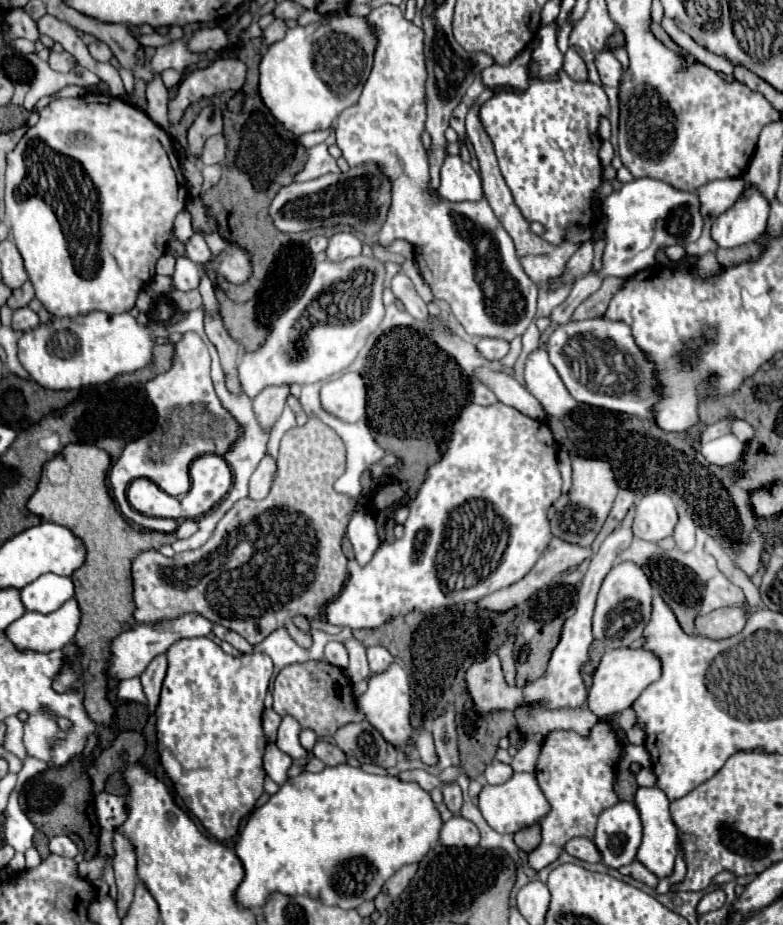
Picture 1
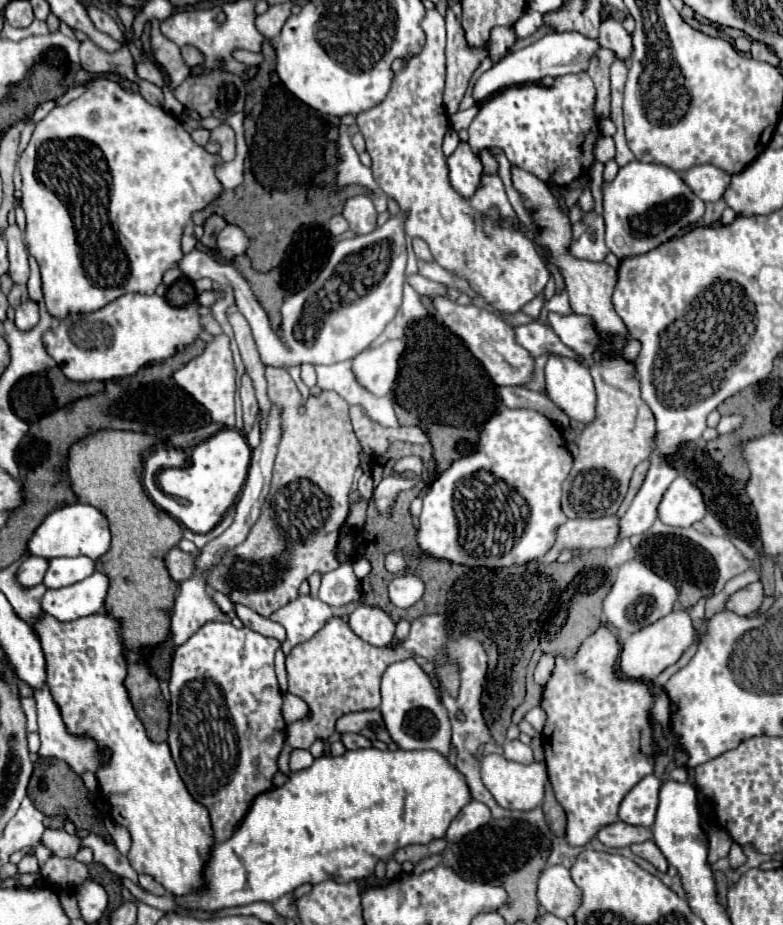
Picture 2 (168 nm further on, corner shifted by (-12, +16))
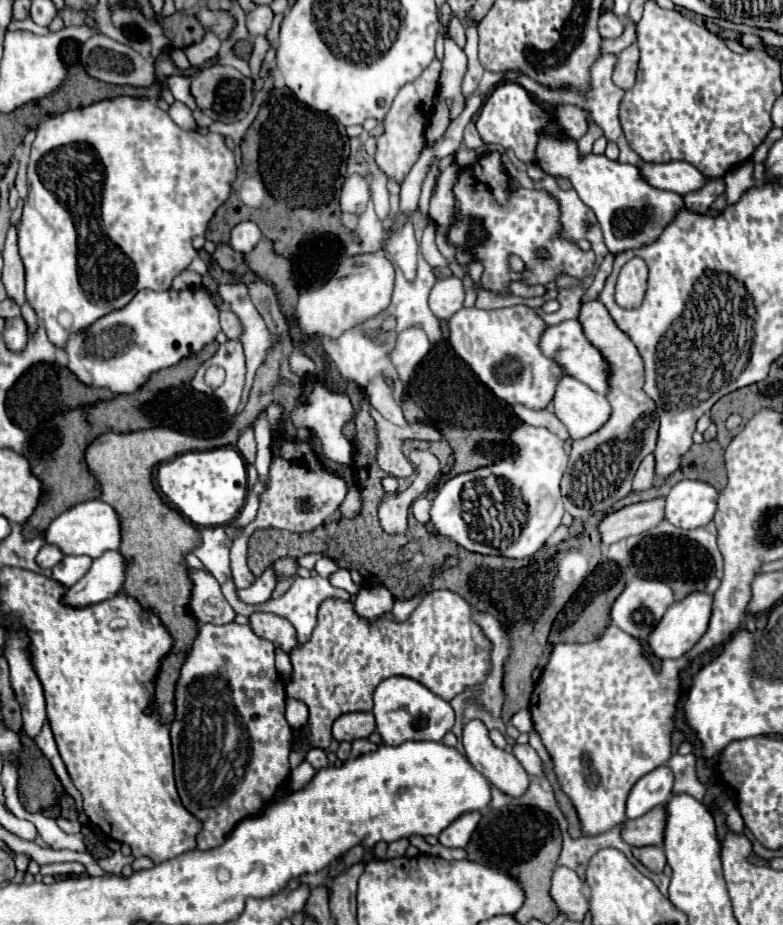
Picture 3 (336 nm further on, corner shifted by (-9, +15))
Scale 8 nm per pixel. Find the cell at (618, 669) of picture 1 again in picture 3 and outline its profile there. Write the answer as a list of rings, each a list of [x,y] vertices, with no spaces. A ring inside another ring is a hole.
[[[691,593],[687,595],[683,601],[677,601],[673,603],[667,613],[663,615],[663,619],[659,621],[659,625],[649,633],[649,637],[645,639],[645,651],[659,659],[659,661],[665,661],[665,659],[679,659],[683,657],[687,651],[693,649],[693,645],[701,639],[701,635],[705,633],[707,629],[707,623],[709,623],[709,615],[711,615],[711,601],[713,597],[707,595],[707,593]]]

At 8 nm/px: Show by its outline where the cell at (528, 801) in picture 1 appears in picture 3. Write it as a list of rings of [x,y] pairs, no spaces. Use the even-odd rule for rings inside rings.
[[[471,721],[463,727],[463,745],[469,763],[499,791],[509,797],[521,797],[529,789],[529,773],[521,763],[505,749],[497,749],[485,725],[481,721]]]

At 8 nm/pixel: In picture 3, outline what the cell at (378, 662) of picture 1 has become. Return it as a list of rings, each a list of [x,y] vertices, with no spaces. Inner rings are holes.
[[[421,591],[417,597],[413,597],[413,599],[409,599],[409,601],[397,601],[397,603],[393,605],[393,611],[391,611],[393,621],[397,621],[397,623],[405,621],[405,619],[413,613],[413,609],[419,605],[419,601],[421,601],[425,595],[427,595],[427,593]]]

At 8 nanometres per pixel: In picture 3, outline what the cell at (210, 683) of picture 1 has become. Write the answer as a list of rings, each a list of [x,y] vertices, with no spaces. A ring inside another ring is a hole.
[[[203,623],[197,627],[197,637],[191,643],[191,649],[187,653],[187,659],[181,665],[179,679],[175,683],[175,719],[171,723],[171,745],[173,745],[173,759],[175,759],[175,781],[177,789],[181,795],[183,805],[187,811],[191,811],[201,823],[203,829],[197,835],[197,847],[199,849],[213,849],[219,847],[225,837],[233,831],[233,827],[251,815],[257,815],[275,795],[277,787],[289,777],[289,753],[291,753],[291,727],[285,721],[285,685],[279,681],[277,671],[275,671],[275,645],[267,639],[257,637],[249,625],[237,625],[237,623],[227,623],[227,625],[211,625]]]

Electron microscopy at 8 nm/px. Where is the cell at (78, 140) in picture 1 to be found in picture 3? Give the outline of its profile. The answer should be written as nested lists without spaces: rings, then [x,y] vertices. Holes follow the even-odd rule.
[[[115,97],[97,101],[87,107],[69,109],[61,115],[45,117],[37,127],[37,137],[31,145],[29,163],[27,163],[27,187],[29,195],[25,199],[21,223],[17,227],[19,231],[19,255],[25,265],[25,285],[27,285],[27,301],[37,313],[37,319],[45,325],[47,337],[57,347],[63,347],[67,337],[71,333],[77,333],[79,329],[85,329],[99,317],[121,309],[131,301],[131,297],[141,289],[151,291],[167,291],[171,287],[171,281],[189,267],[197,251],[191,245],[191,239],[197,235],[203,235],[213,213],[227,201],[231,193],[231,183],[235,179],[235,159],[233,151],[225,147],[223,135],[207,133],[201,135],[197,131],[185,131],[173,123],[173,119],[167,115],[167,111],[159,109],[149,99],[137,99],[137,97]]]

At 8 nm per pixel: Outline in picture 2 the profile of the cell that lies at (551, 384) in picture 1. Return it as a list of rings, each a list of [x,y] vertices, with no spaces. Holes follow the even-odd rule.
[[[548,356],[546,394],[572,420],[590,424],[596,412],[596,392],[590,370],[570,358]]]

